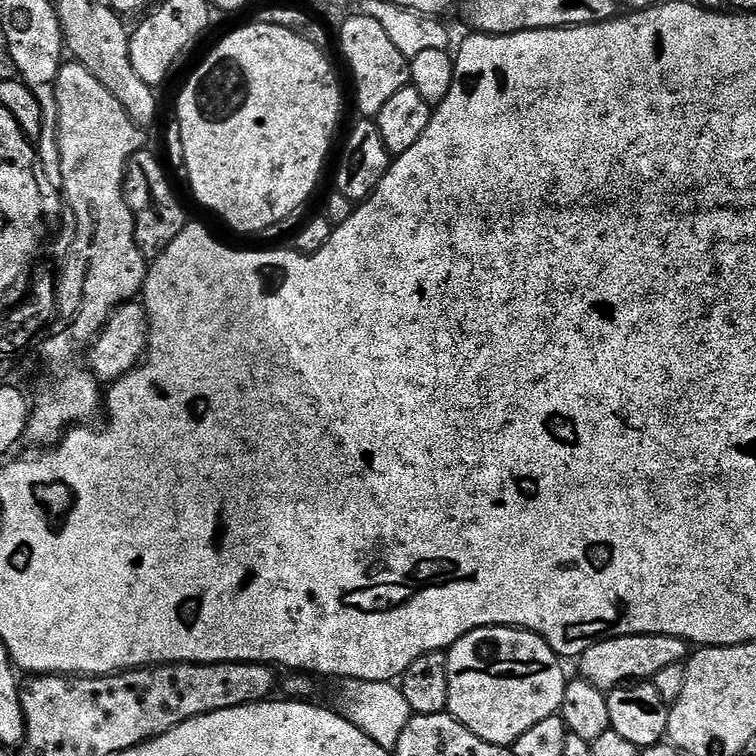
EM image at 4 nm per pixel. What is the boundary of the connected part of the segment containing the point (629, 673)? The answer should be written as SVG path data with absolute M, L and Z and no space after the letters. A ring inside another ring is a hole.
M634 634L616 636L612 640L597 640L578 658L579 675L586 682L601 690L611 690L629 682L648 682L665 666L684 664L690 655L686 640L662 634Z

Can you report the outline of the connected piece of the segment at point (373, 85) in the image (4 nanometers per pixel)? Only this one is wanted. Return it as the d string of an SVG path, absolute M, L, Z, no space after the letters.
M363 14L355 15L349 15L344 23L339 25L340 52L344 55L345 62L348 63L349 74L352 75L352 88L356 91L356 108L360 111L359 115L364 118L375 118L382 110L382 106L390 102L392 95L398 94L398 90L409 87L410 60L402 54L402 50L398 50L398 46L394 46L394 42L390 42L386 30L382 30L382 25L374 22L374 18Z

